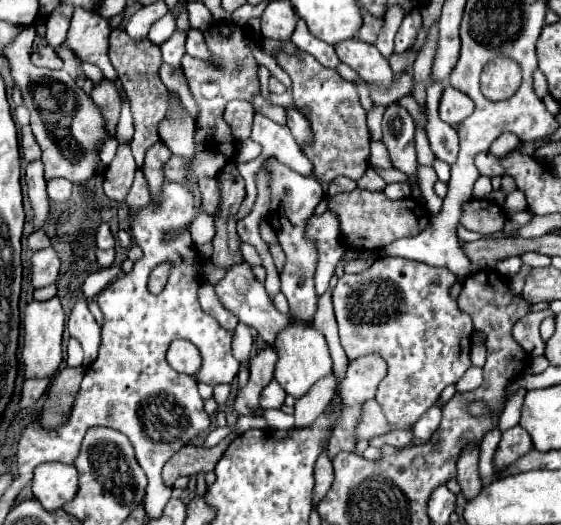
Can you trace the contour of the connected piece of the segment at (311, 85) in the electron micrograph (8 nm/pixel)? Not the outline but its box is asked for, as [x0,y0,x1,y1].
[275,51,371,183]

